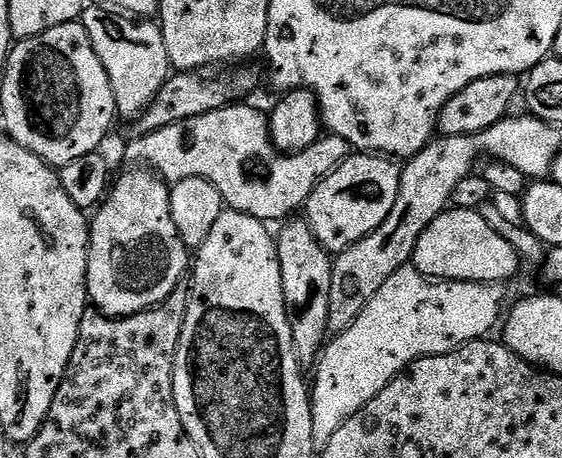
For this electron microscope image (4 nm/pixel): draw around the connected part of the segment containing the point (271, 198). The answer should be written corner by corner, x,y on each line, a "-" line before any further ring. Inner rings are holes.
250,105
221,107
200,117
168,125
164,129
153,131
151,135
131,138
131,143
126,147
126,159
130,162
127,164
149,165
170,185
184,181
188,177
207,179
212,185
216,185
216,189
222,195
223,204
229,210
243,211
263,221
289,220
291,216
305,208
308,197
321,179
328,177
328,173
332,173
345,159
350,158
352,148
348,141
344,141
344,137
326,133
321,139
308,145
308,149
295,155
283,155
274,148
269,118
263,112
261,115
256,108
246,106

